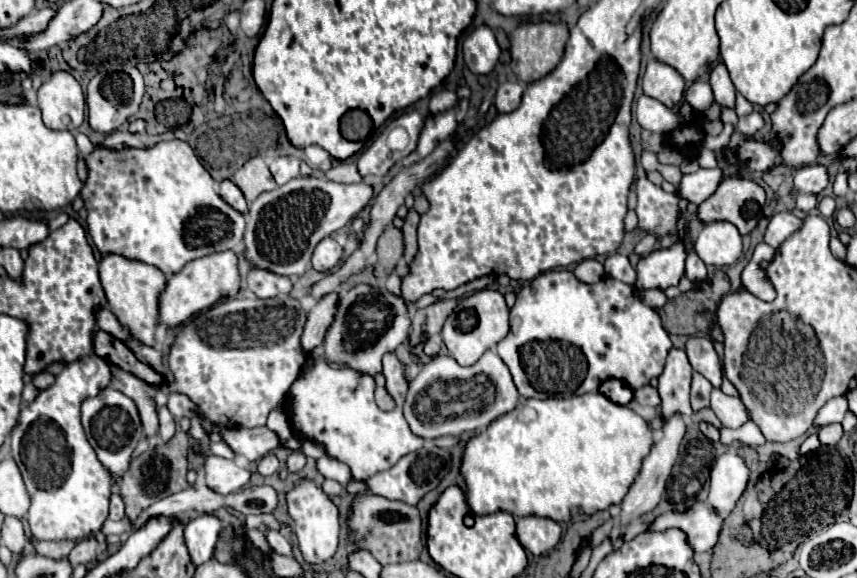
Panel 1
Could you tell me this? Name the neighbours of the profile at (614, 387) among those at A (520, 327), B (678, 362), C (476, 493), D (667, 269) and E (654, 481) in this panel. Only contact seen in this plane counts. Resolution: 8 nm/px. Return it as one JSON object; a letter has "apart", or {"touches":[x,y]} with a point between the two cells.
{"A":{"touches":[617,379]},"B":"apart","C":{"touches":[612,400]},"D":"apart","E":"apart"}

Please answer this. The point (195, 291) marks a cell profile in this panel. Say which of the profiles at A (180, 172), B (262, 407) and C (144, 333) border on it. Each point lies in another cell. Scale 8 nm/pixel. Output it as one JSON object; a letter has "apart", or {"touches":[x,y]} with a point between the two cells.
{"A":{"touches":[202,257]},"B":{"touches":[202,310]},"C":{"touches":[158,301]}}

